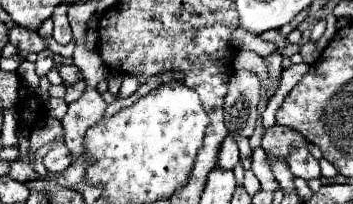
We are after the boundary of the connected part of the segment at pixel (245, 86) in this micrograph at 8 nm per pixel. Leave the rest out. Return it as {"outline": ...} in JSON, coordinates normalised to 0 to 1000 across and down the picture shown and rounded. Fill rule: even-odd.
{"outline":[[[663,343],[635,480],[640,627],[680,667],[708,667],[725,618],[725,520],[737,490],[737,382],[708,343]]]}

